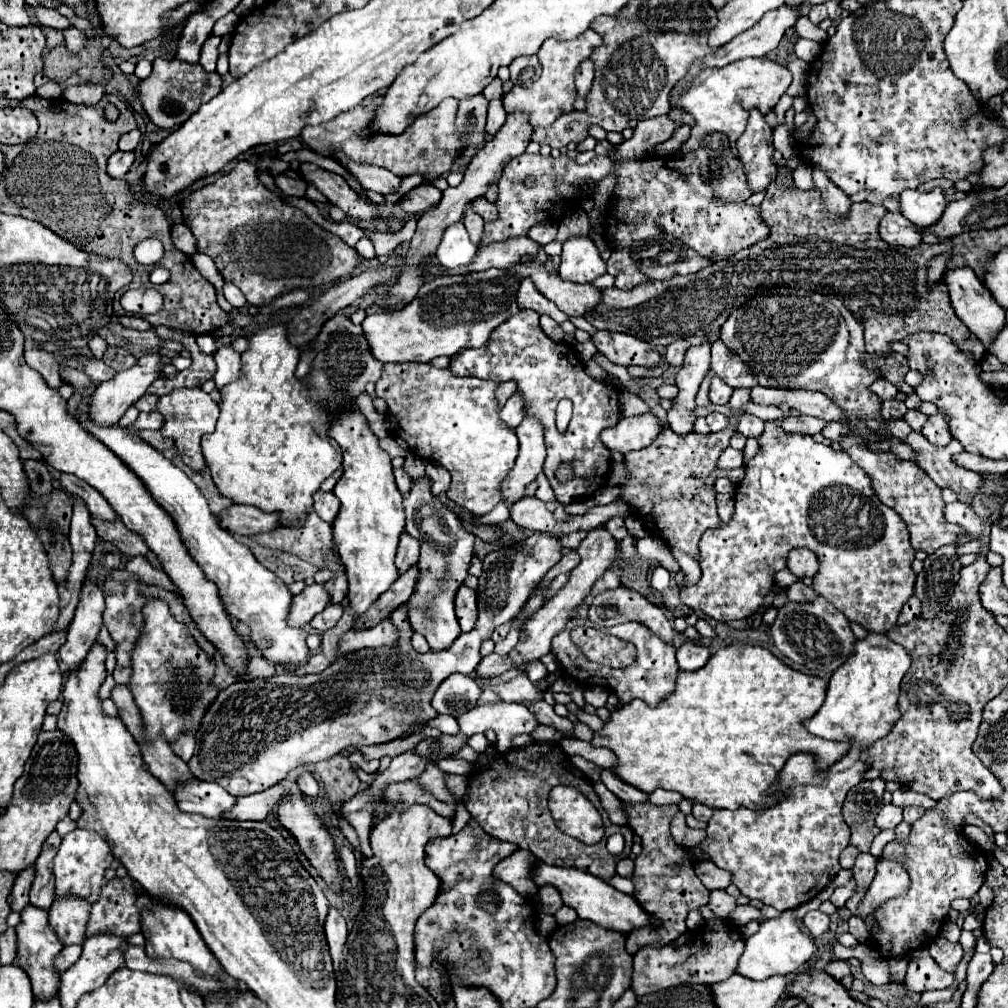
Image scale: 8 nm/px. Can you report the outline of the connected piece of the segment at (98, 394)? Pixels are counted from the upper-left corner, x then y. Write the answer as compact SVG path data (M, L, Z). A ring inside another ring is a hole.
M148 354L148 356L142 356L138 360L136 366L124 370L124 372L118 372L116 378L108 380L108 382L102 382L94 394L92 394L92 402L90 402L90 420L96 424L96 426L116 426L120 422L120 418L124 416L124 412L140 398L146 394L148 386L158 378L158 374L162 372L162 358L158 354Z

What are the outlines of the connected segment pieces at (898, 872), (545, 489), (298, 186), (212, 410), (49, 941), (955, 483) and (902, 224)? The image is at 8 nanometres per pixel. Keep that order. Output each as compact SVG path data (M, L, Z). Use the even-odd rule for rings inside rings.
M878 858L876 864L876 878L864 898L864 902L858 906L858 916L872 916L876 906L882 906L882 902L886 902L888 898L906 894L908 890L908 872L904 868L904 864L896 862L896 860L884 860Z
M540 474L538 476L538 490L536 490L536 498L540 498L540 500L554 500L554 494L552 494L552 490L550 490L550 484L548 484L548 480L546 480L546 476L544 474Z
M278 174L278 176L272 176L272 178L274 178L276 186L288 196L298 196L300 198L306 192L306 182L304 180L292 180L286 174Z
M180 388L180 390L174 390L166 396L160 396L158 412L164 416L164 424L160 428L162 436L174 440L174 446L176 446L182 462L188 468L192 468L198 474L204 472L206 464L204 464L204 456L202 456L202 450L200 450L200 438L206 432L214 432L218 412L220 412L218 404L206 392L202 392L200 388Z
M28 904L20 912L20 924L16 926L16 936L18 936L18 958L16 958L16 964L30 976L34 996L40 998L40 1000L56 996L58 984L60 984L60 976L54 974L52 960L62 950L62 942L58 940L58 936L54 934L54 930L48 924L48 910L42 910L42 908L36 908L36 906Z
M866 420L866 428L870 428L870 430L874 430L874 432L878 432L878 430L882 430L882 432L886 432L886 434L890 434L890 438L898 438L900 442L904 442L904 444L908 444L912 450L914 450L914 454L916 454L916 458L914 458L914 462L940 486L940 488L950 488L952 492L956 492L958 494L958 500L960 502L966 502L966 504L970 504L972 506L972 500L974 500L974 496L976 496L976 492L982 488L981 475L972 472L966 469L959 469L958 466L954 464L954 462L950 462L952 458L952 454L957 452L962 452L962 446L960 446L960 442L958 440L952 440L948 446L944 446L944 448L938 448L938 446L932 446L920 432L914 432L906 422L902 422L902 420L890 420L890 422L878 422L878 420Z
M894 212L884 214L884 218L880 220L878 234L890 246L912 248L912 246L918 246L922 240L922 236L916 232L916 226L908 222L902 214L894 214Z

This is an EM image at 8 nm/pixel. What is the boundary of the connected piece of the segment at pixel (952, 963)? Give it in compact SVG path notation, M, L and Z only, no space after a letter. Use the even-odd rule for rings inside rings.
M938 938L930 946L930 954L932 954L932 958L936 960L936 964L942 970L954 972L956 966L960 964L962 956L964 956L964 950L962 950L962 946L958 942L954 944L954 942L948 942L946 938Z

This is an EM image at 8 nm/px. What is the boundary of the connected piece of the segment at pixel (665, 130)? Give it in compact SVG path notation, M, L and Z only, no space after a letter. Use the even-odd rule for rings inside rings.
M668 114L664 116L656 116L656 118L648 118L638 122L638 126L634 128L634 136L630 140L626 140L624 144L616 146L614 152L610 152L608 156L614 162L626 162L626 160L640 160L644 152L650 152L656 144L662 144L666 140L672 138L672 134L682 126L682 122L672 120Z

